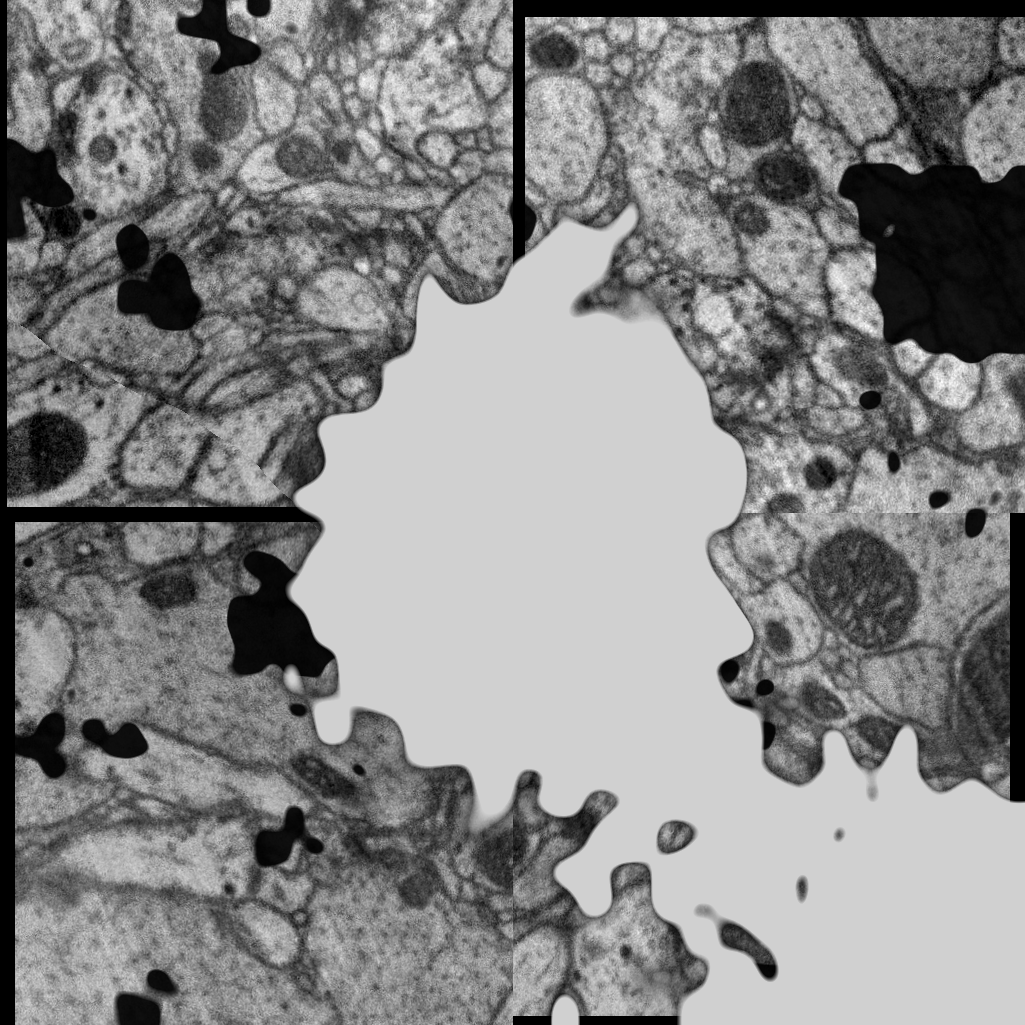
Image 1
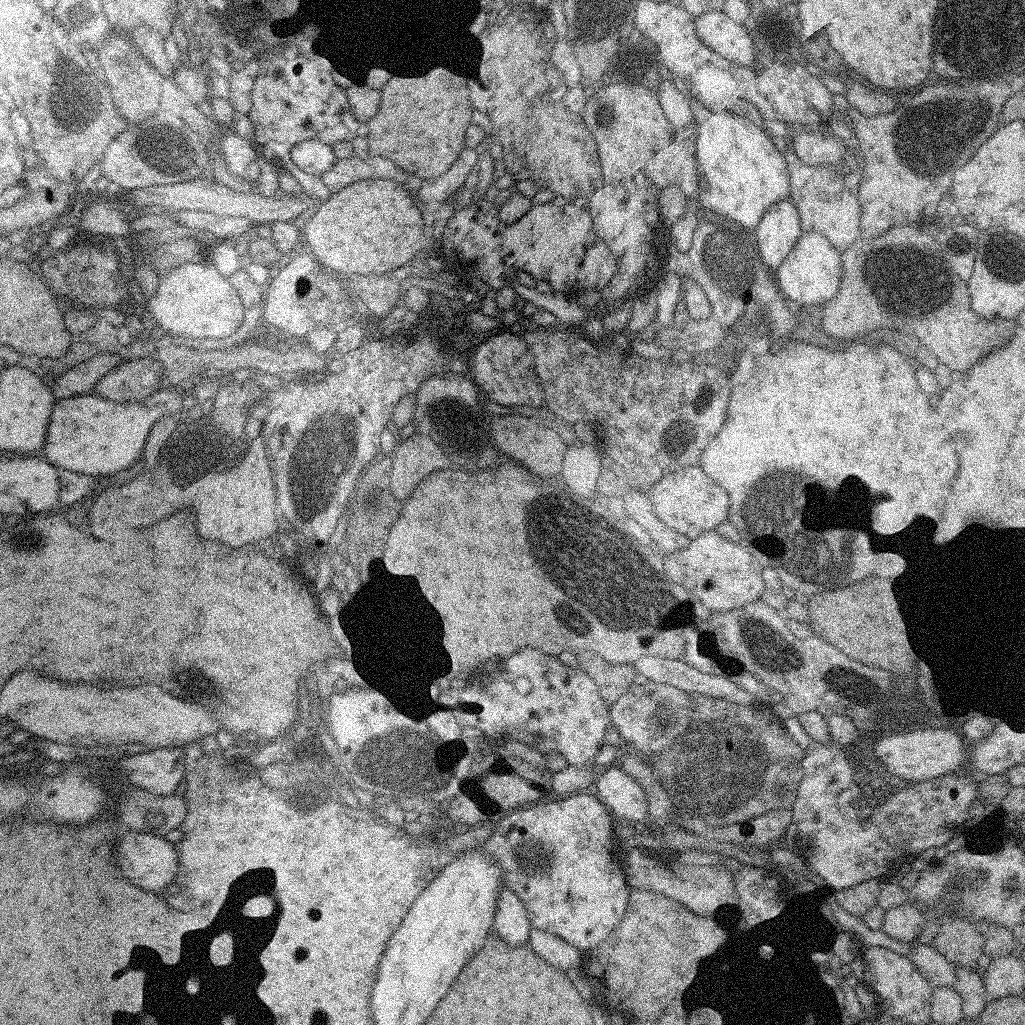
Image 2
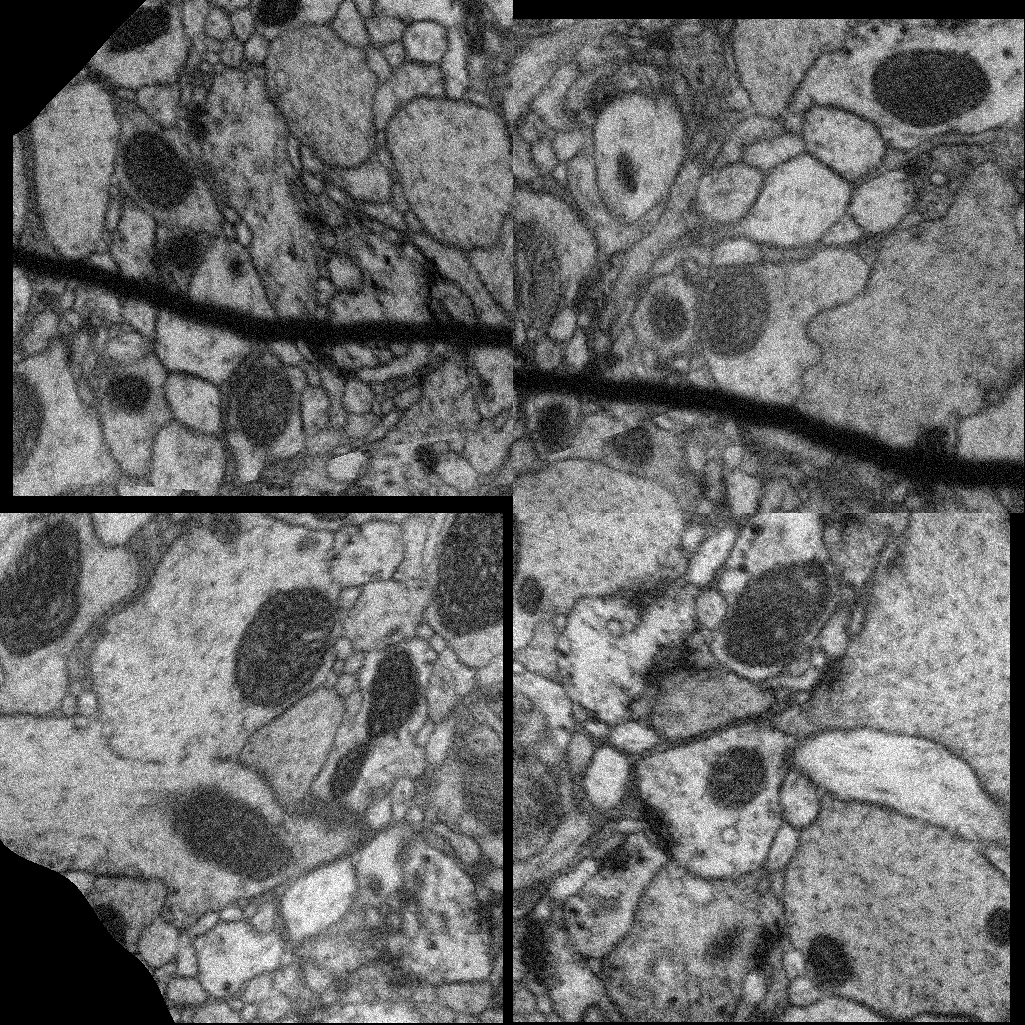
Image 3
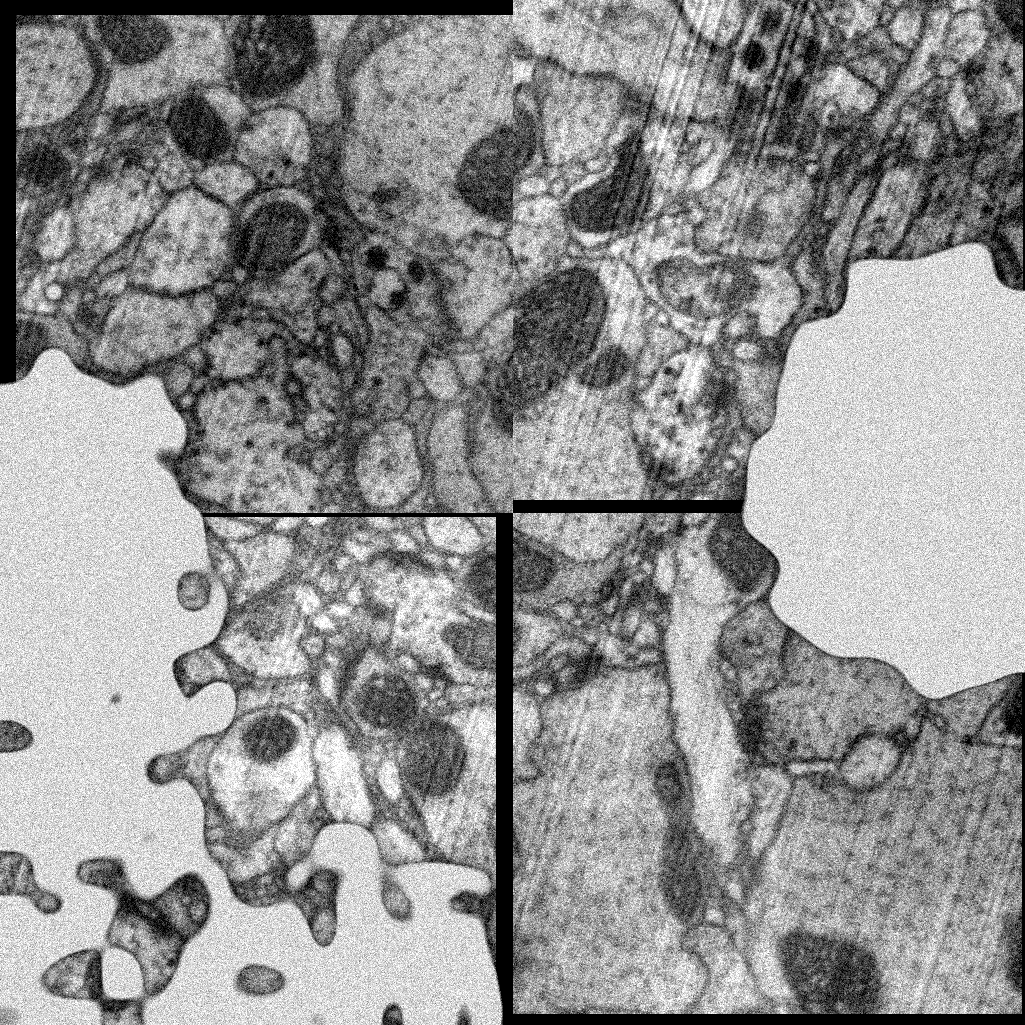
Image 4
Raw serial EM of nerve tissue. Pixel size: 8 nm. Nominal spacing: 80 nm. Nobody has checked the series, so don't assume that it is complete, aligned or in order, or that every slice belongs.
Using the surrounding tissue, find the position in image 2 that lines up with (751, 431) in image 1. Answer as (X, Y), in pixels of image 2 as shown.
(641, 356)

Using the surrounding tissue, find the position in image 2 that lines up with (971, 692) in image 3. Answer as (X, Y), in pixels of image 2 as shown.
(324, 927)

